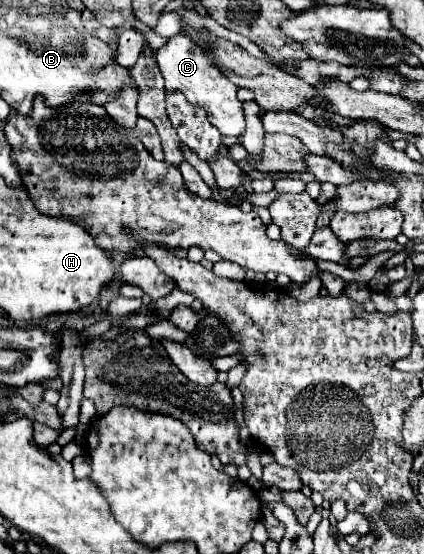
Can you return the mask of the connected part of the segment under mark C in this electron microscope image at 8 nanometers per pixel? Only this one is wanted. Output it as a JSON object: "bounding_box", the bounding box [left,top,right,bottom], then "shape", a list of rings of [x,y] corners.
{"bounding_box":[153,35,245,135],"shape":[[[173,35],[169,41],[153,49],[153,57],[157,61],[157,67],[161,71],[161,77],[165,81],[165,91],[181,91],[191,105],[199,105],[201,109],[207,111],[207,119],[211,125],[215,125],[223,135],[241,135],[245,131],[245,117],[243,117],[243,103],[237,99],[237,85],[227,81],[221,71],[217,69],[215,61],[203,53],[187,35]]]}

